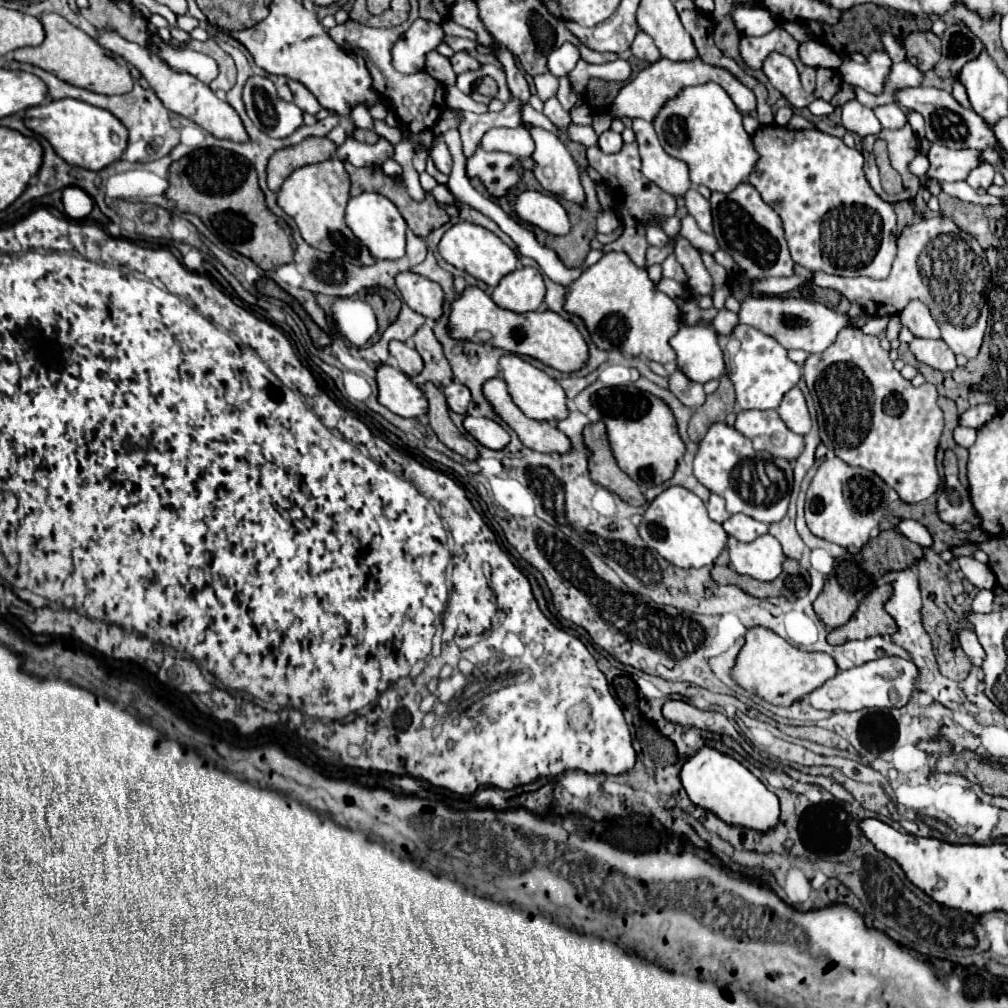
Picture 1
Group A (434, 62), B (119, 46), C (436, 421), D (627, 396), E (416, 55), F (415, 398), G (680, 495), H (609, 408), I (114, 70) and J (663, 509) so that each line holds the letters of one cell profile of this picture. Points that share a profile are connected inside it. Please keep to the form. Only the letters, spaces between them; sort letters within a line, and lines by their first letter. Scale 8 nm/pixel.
A
B
C
D H
E
F
G J
I

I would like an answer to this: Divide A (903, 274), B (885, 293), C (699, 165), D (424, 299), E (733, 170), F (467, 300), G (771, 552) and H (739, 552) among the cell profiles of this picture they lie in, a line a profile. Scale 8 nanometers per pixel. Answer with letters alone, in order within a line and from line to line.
A B
C E
D
F
G H

